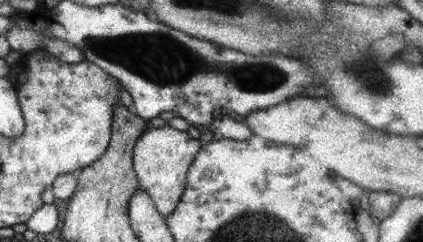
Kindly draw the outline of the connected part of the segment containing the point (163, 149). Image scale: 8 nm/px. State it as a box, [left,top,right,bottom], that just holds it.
[133,125,204,220]

